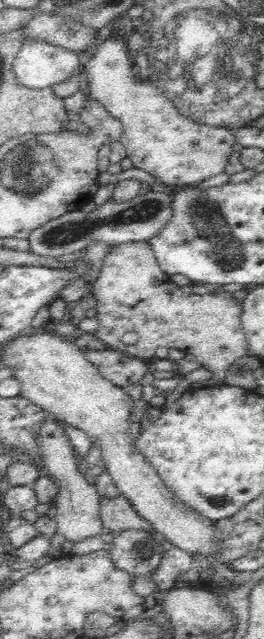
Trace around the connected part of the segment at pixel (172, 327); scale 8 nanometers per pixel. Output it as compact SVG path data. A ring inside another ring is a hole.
M148 241L111 244L110 251L105 256L100 276L91 284L93 285L92 294L99 302L95 318L99 327L93 333L94 336L103 341L110 349L115 349L129 358L136 358L147 363L156 355L157 348L176 348L183 351L184 354L195 356L198 368L207 370L208 373L211 372L211 376L222 377L233 367L235 361L246 356L248 344L241 326L243 303L235 299L231 293L227 293L231 289L221 289L221 291L215 291L209 295L185 293L160 268ZM127 333L137 334L139 339L135 344L126 345L122 341Z

